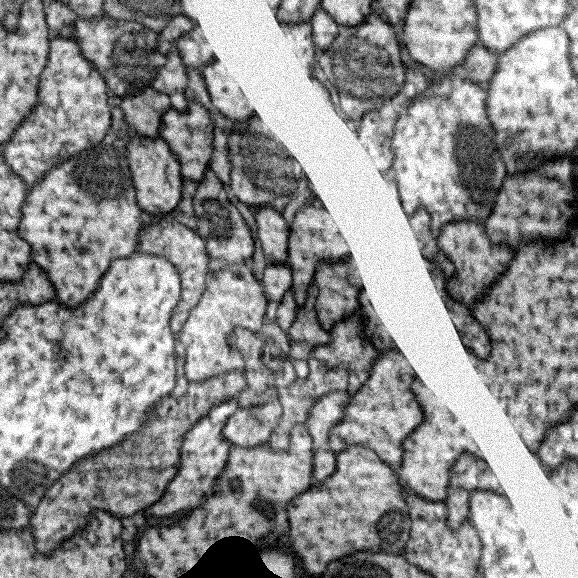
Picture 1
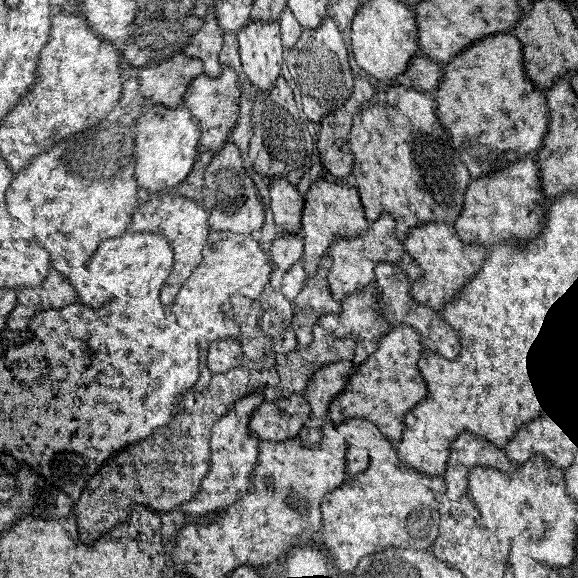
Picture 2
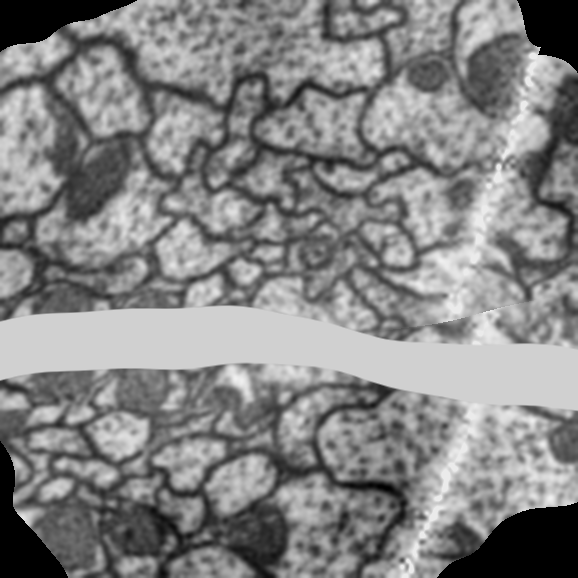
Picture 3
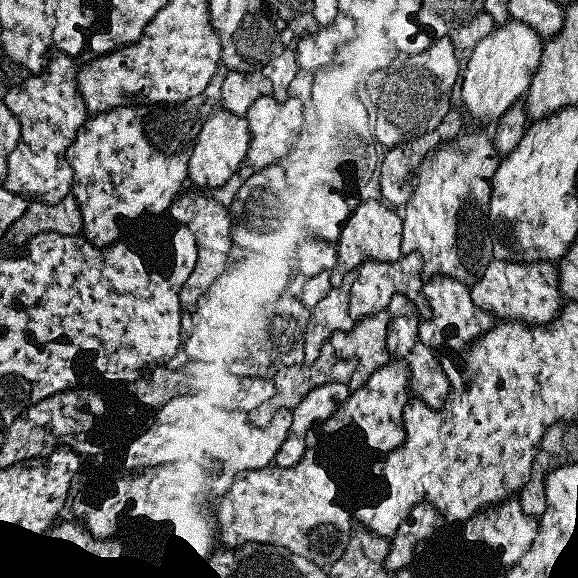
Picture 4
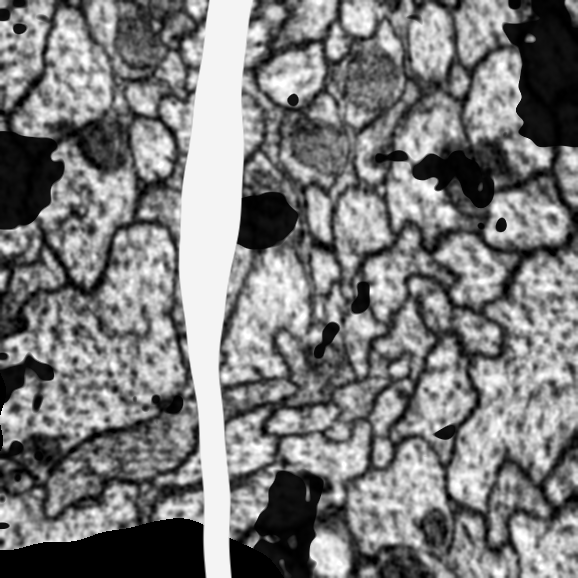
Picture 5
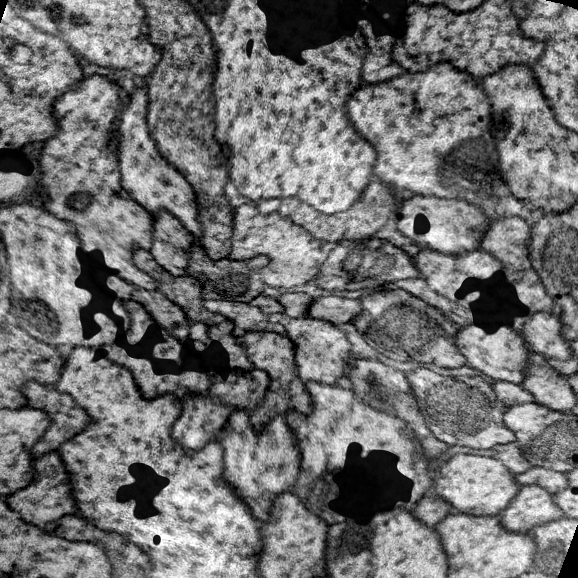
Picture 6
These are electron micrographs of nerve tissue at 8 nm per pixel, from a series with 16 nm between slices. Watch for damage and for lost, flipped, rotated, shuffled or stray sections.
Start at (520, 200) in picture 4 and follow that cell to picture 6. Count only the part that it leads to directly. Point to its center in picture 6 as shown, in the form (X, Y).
(368, 563)

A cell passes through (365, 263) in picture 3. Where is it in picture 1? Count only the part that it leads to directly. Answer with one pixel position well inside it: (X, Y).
(267, 360)

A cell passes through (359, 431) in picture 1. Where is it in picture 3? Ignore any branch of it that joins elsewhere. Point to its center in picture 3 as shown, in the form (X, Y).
(316, 123)

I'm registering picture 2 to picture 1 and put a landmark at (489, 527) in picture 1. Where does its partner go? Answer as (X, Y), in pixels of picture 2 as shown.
(487, 500)

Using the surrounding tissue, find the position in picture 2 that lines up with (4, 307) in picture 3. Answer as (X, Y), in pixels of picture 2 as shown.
(344, 27)

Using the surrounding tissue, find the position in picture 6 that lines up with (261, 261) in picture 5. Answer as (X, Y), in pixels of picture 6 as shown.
(314, 247)

